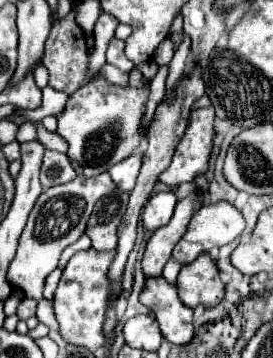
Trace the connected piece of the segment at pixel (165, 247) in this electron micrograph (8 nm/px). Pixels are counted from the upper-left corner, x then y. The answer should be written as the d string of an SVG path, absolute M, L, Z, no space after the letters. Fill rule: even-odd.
M193 191L183 201L177 201L171 221L151 235L151 239L147 241L145 253L143 253L143 261L141 261L141 269L143 269L145 279L161 275L165 263L171 257L175 243L185 233L185 227L187 227L191 215L201 207L201 203L203 203L203 197L197 191Z

